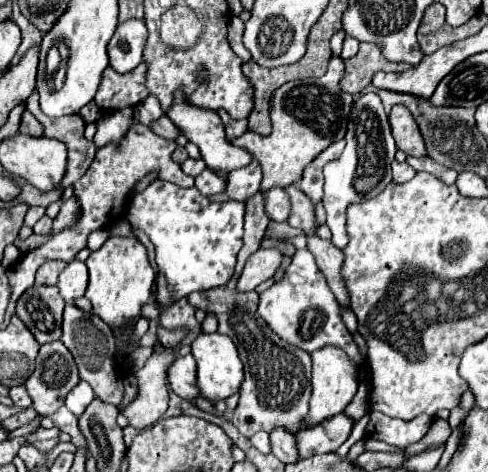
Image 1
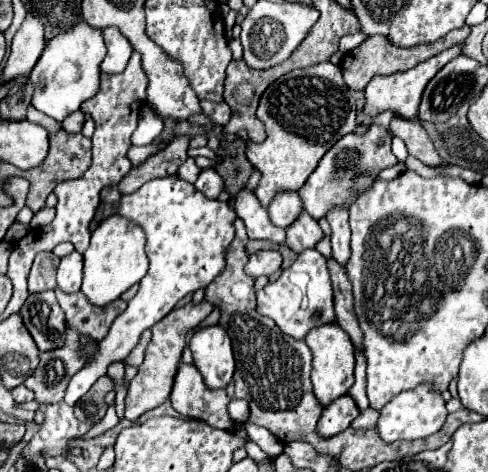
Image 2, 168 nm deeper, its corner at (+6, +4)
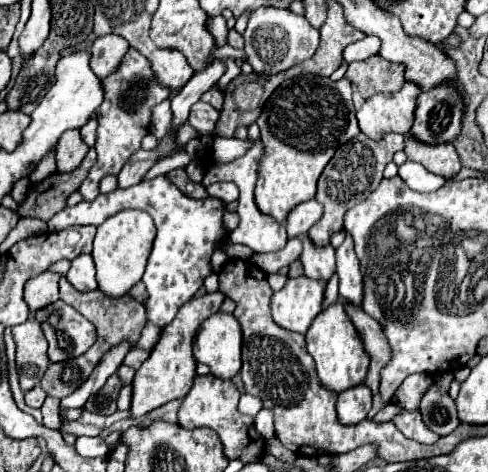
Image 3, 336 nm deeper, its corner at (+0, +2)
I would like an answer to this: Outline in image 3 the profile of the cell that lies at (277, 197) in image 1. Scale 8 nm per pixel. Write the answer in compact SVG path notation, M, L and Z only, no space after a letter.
M306 200L298 206L294 206L294 210L290 210L290 214L286 216L286 230L290 238L302 236L306 234L312 224L316 224L322 216L322 206L316 200Z

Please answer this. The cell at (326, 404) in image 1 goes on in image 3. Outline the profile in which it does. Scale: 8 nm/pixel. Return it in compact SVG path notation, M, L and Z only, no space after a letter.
M342 302L328 306L322 314L318 314L318 318L314 318L310 330L306 332L306 344L308 344L308 352L316 360L316 372L318 372L320 384L326 390L340 394L340 392L364 382L370 358L364 352L358 332L354 330L354 324L350 322L346 312L342 310Z

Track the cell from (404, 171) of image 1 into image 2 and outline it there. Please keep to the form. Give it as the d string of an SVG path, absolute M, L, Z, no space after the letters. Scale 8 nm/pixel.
M372 124L364 136L348 134L342 140L338 140L324 154L318 168L312 172L312 176L298 192L304 200L304 210L314 220L320 220L328 214L328 208L332 208L332 204L340 204L340 200L348 200L348 196L352 196L352 192L348 192L348 188L352 188L352 176L360 176L360 172L380 172L388 166L394 166L398 160L390 152L390 142L392 134L378 124Z

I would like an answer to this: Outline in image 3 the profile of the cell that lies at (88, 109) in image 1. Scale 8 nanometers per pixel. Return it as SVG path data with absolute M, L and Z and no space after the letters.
M80 128L66 130L66 134L62 134L62 138L58 140L58 146L56 146L58 172L70 172L70 170L78 168L82 158L86 156L86 152L88 152L88 146L82 142Z

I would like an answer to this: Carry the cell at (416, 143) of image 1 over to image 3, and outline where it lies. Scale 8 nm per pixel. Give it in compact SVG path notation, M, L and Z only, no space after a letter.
M406 134L406 146L404 152L408 160L420 162L430 172L440 176L454 176L460 170L460 158L452 144L426 144L416 140L414 136Z

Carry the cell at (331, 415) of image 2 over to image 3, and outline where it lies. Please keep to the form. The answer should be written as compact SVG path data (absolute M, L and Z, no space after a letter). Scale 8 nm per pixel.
M364 384L354 386L354 390L346 390L346 392L338 394L338 404L336 404L338 422L340 424L358 424L368 416L370 406L372 406L370 390Z

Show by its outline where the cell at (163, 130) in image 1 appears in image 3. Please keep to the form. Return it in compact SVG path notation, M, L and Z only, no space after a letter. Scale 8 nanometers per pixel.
M318 74L282 82L266 100L258 126L264 154L258 164L256 204L278 222L284 222L296 204L314 198L316 182L334 152L360 134L350 82L346 78L334 82Z

